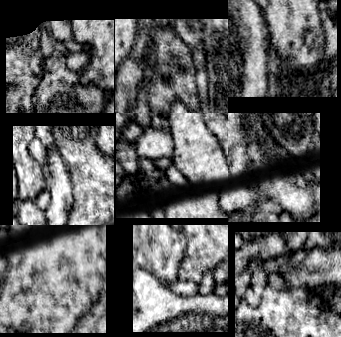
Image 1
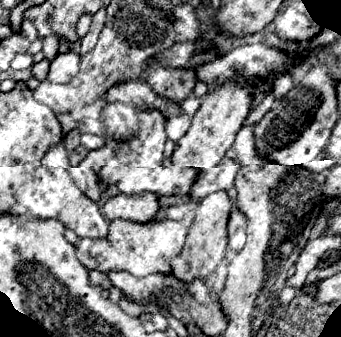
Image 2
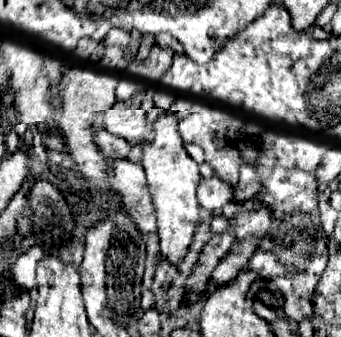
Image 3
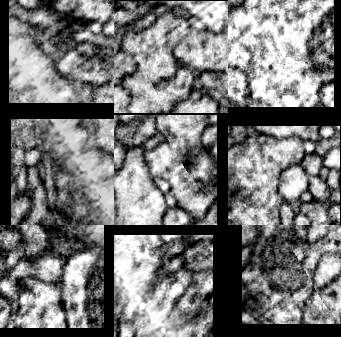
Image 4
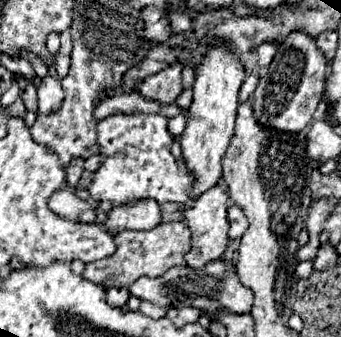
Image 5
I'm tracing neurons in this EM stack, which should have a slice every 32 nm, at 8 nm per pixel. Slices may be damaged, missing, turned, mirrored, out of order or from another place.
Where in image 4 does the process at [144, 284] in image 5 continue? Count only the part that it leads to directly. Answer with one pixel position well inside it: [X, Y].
[109, 62]

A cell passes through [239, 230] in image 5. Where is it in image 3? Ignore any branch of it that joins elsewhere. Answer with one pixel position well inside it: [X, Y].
[115, 148]

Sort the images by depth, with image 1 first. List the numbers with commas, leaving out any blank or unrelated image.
1, 3, 4, 2, 5

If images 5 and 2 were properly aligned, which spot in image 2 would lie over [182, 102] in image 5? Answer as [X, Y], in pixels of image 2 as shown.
[189, 106]

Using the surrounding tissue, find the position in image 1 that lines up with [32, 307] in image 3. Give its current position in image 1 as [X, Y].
[321, 3]

